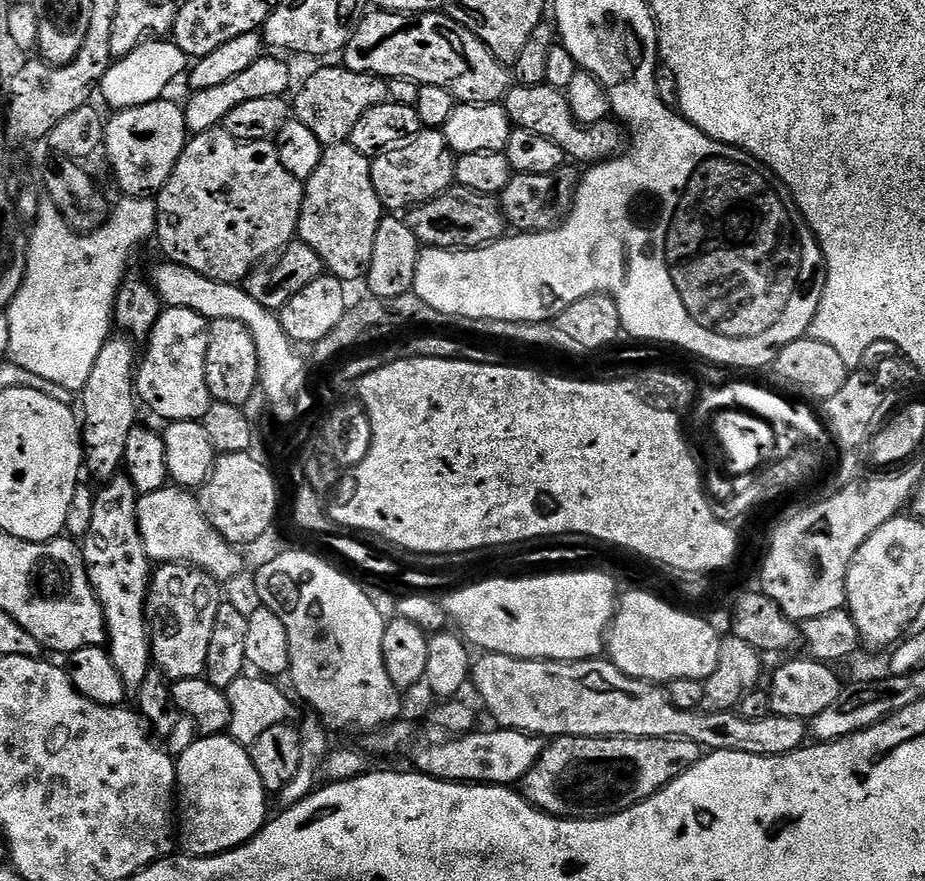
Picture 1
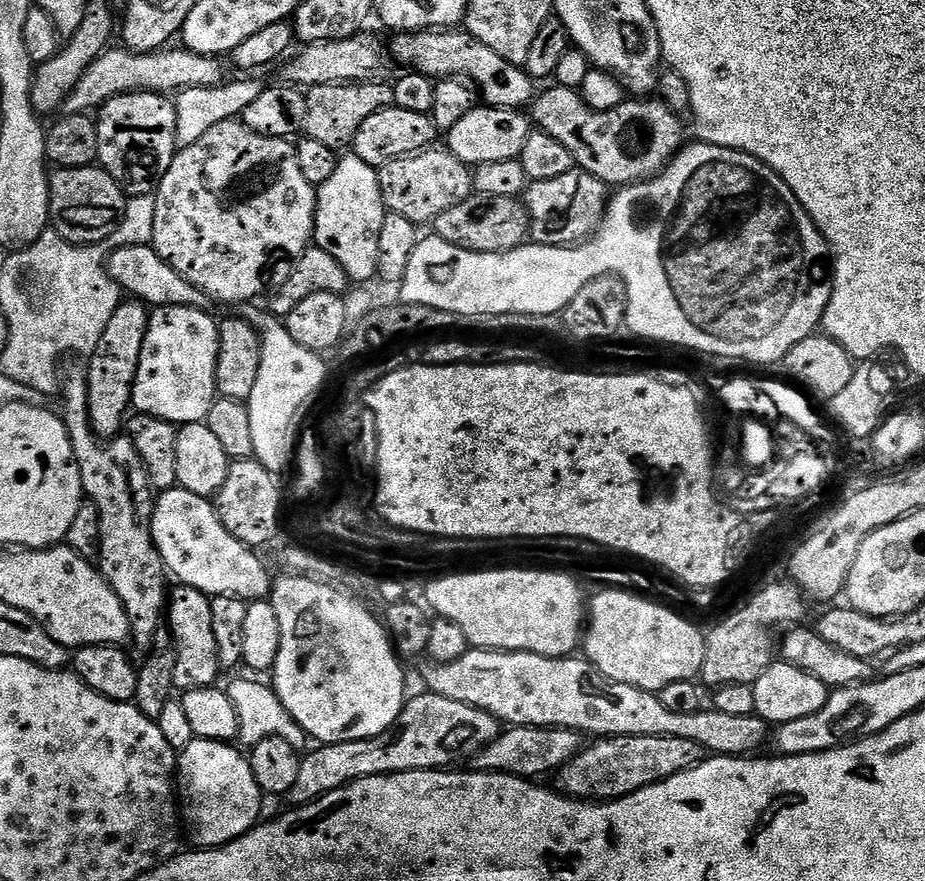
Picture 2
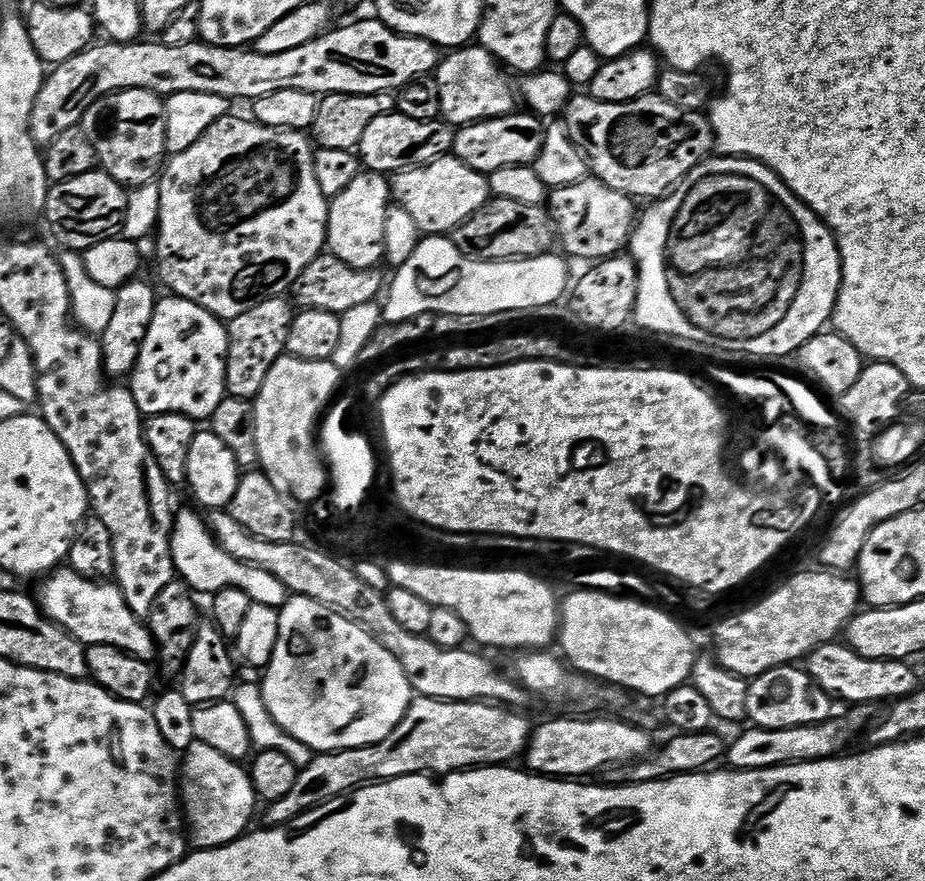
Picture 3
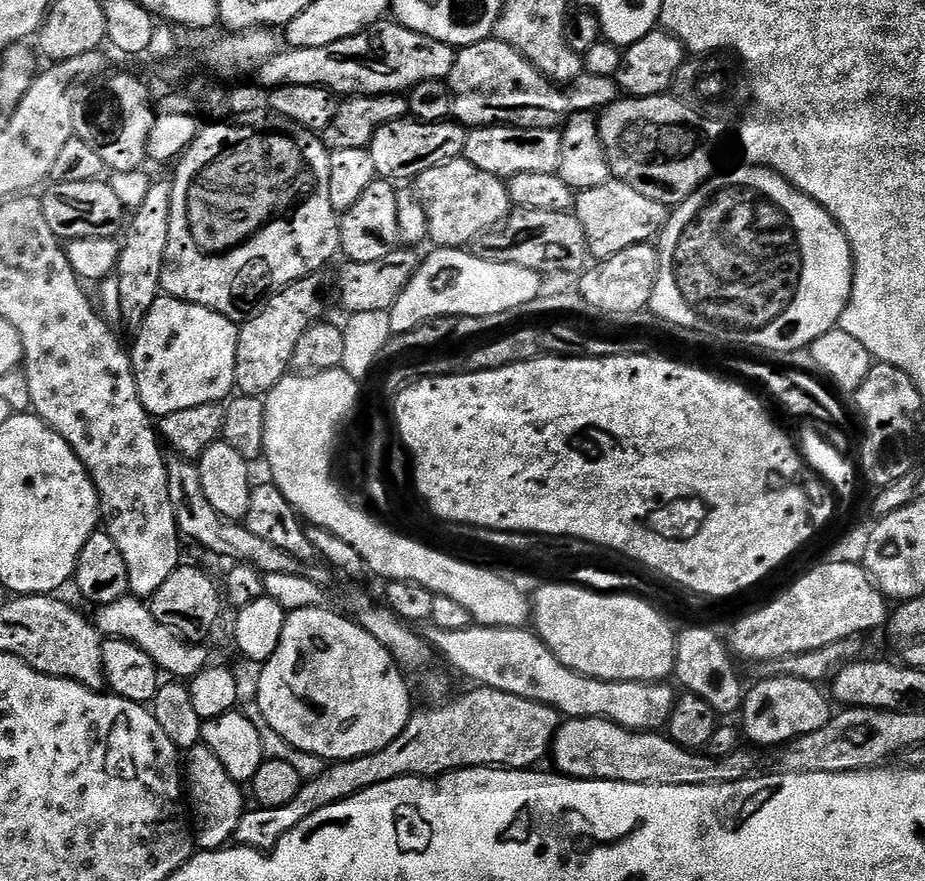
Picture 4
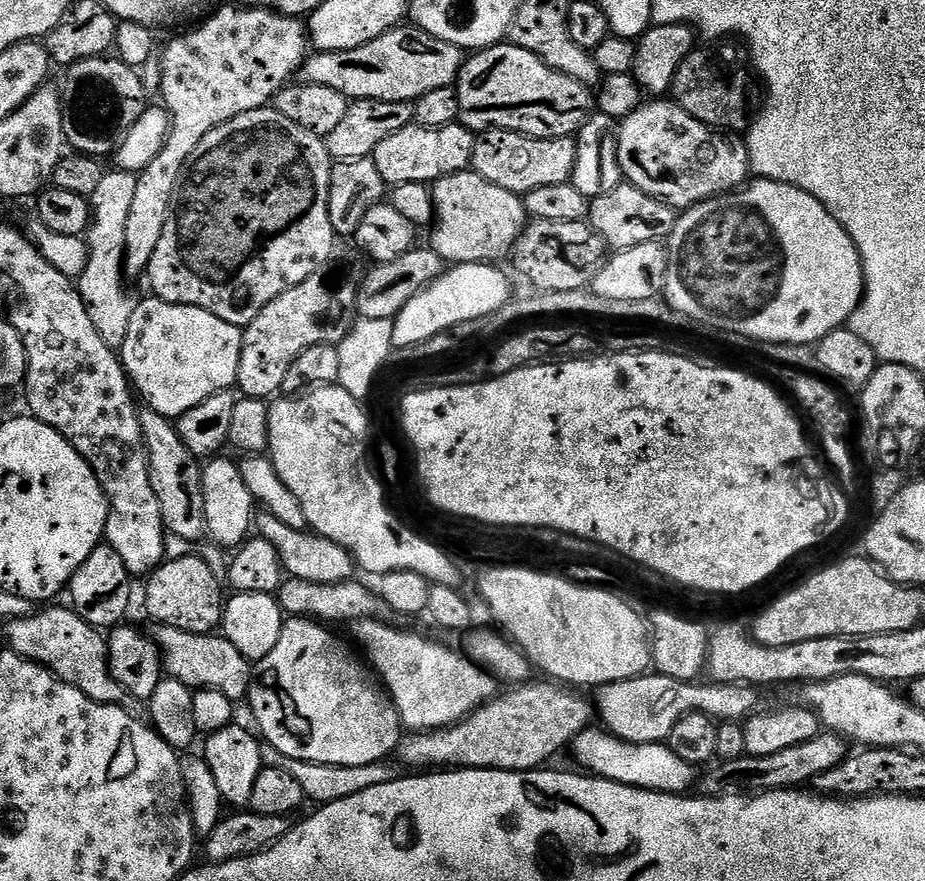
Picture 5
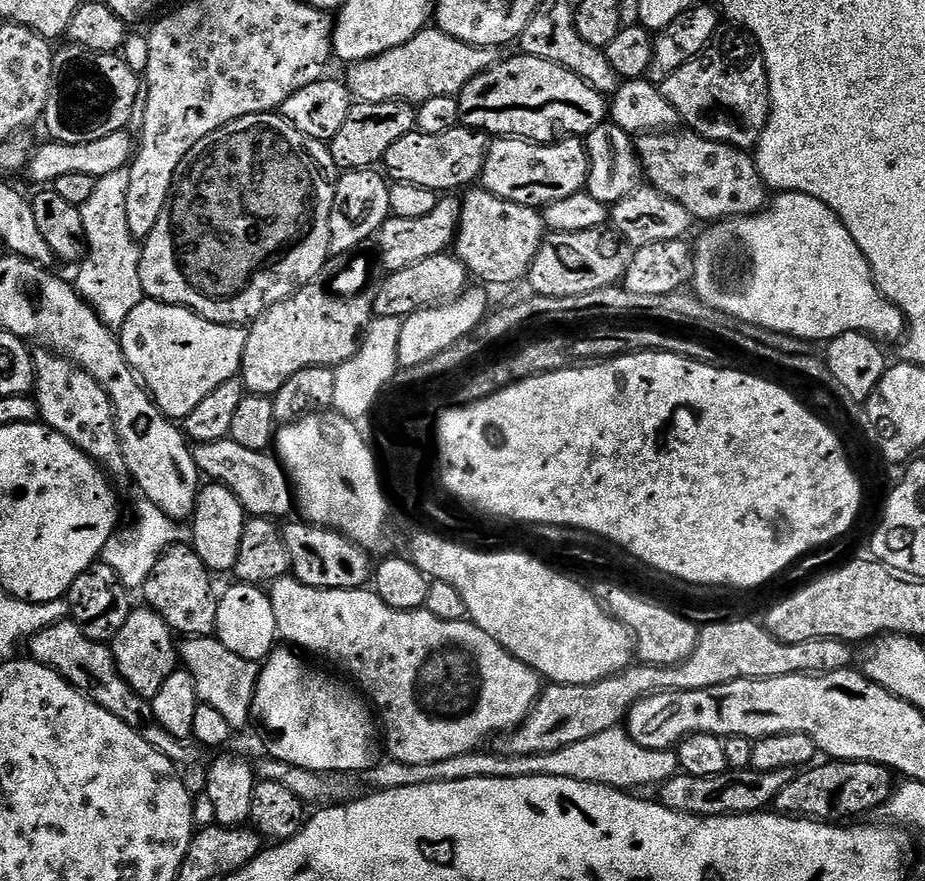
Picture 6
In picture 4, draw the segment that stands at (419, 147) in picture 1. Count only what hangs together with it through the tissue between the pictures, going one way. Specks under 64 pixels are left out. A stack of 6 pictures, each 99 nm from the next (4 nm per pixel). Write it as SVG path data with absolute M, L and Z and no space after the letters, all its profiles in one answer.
M463 158L422 170L414 181L414 191L426 212L428 240L436 248L467 249L475 245L479 236L499 228L514 207L501 177L486 174L486 170L478 170Z

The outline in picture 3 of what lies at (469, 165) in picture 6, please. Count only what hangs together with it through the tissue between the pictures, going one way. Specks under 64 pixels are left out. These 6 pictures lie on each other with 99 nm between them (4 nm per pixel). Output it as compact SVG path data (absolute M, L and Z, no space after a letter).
M399 111L391 112L374 118L374 122L370 122L370 127L362 134L358 149L360 163L367 171L381 174L395 174L426 166L453 151L456 134L457 129L441 118L419 121Z

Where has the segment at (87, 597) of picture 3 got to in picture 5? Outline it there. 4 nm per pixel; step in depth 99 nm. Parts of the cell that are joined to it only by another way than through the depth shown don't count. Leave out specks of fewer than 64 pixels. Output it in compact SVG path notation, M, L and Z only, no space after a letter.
M156 624L153 629L150 635L160 648L165 673L171 679L193 690L219 692L233 702L243 701L247 697L254 675L253 665L242 654L238 654L238 650L234 650L223 634L190 634L165 624Z

